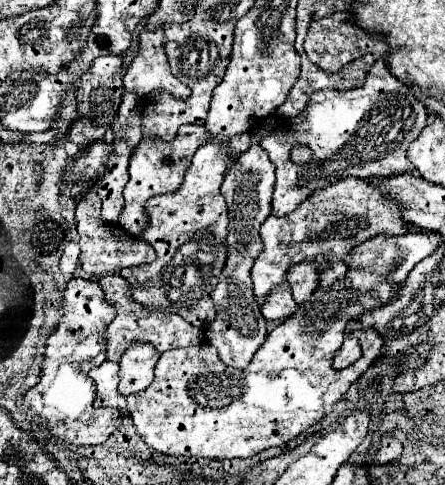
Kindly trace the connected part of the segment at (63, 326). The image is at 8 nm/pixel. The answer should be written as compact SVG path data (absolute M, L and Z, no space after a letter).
M71 279L61 291L61 319L51 329L45 341L45 357L41 363L39 383L33 385L23 405L37 417L45 419L53 437L67 445L99 445L115 431L121 421L119 409L93 407L95 385L87 375L89 369L105 361L103 331L113 319L113 309L103 301L103 291L98 280Z

